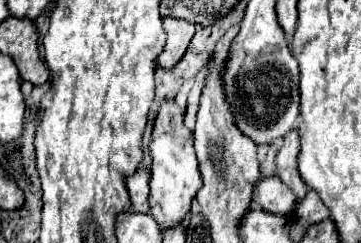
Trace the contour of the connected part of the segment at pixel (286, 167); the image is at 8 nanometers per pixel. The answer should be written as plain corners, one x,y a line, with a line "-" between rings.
291,130
285,136
285,144
279,150
279,154
277,154
277,174
295,192
297,200
301,202
305,198
305,194
307,194
309,188
305,186
303,178
299,178
301,174
297,174
297,154
301,150
299,146
301,146
299,134
297,134
297,130

